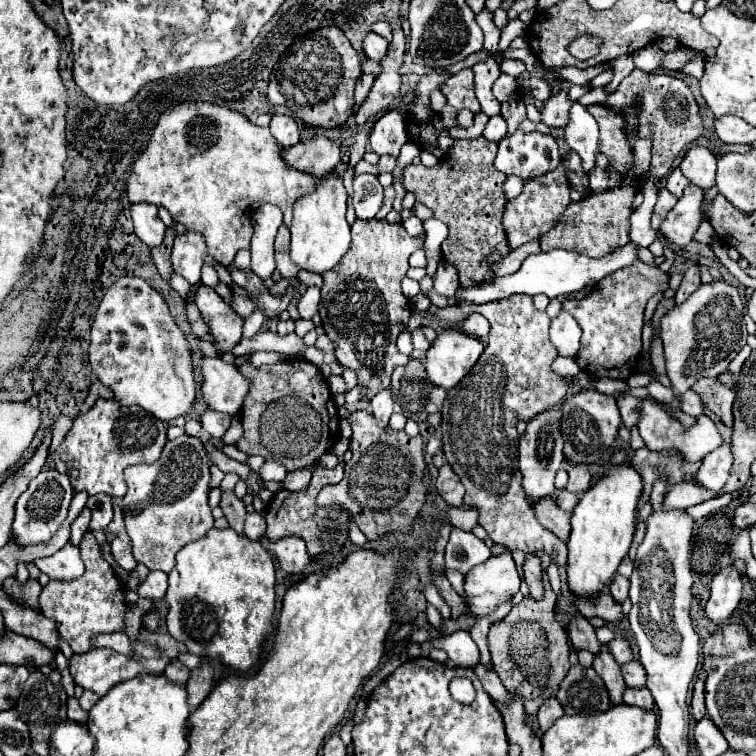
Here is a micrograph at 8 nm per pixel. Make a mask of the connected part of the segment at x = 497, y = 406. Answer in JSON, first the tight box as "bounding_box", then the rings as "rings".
{"bounding_box":[427,296,621,622],"rings":[[[511,296],[507,300],[487,302],[481,306],[463,302],[461,306],[437,308],[431,304],[427,312],[437,316],[439,324],[444,327],[463,321],[473,312],[481,312],[491,324],[483,356],[459,382],[459,386],[447,392],[441,410],[443,452],[447,464],[465,486],[463,504],[479,508],[479,524],[487,530],[495,544],[521,552],[547,552],[559,566],[563,596],[571,600],[585,618],[597,614],[607,622],[619,622],[621,604],[613,602],[609,592],[601,594],[597,602],[581,602],[581,598],[573,598],[573,594],[569,594],[569,584],[565,582],[567,546],[553,538],[553,534],[537,522],[535,512],[521,488],[521,474],[517,470],[519,436],[515,426],[519,420],[529,422],[533,416],[553,408],[567,394],[565,380],[551,370],[551,362],[557,358],[557,348],[549,342],[549,316],[535,310],[533,298],[529,296]]]}

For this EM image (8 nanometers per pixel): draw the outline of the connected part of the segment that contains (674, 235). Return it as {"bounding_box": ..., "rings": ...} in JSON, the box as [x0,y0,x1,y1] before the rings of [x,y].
{"bounding_box":[659,184,703,248],"rings":[[[689,184],[679,202],[663,220],[659,234],[671,244],[685,248],[693,240],[693,232],[701,224],[701,202],[703,194],[699,194],[699,186]]]}

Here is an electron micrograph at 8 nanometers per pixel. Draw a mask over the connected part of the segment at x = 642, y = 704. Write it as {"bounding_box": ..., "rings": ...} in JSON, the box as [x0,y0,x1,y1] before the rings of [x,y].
{"bounding_box":[623,688,655,708],"rings":[[[625,688],[623,702],[631,706],[639,706],[639,708],[655,708],[655,702],[647,688]]]}

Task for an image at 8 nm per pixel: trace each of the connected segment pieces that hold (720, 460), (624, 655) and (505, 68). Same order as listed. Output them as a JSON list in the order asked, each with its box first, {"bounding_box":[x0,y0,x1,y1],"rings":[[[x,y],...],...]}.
[{"bounding_box":[695,422,733,492],"rings":[[[715,422],[717,428],[721,430],[725,444],[717,450],[713,450],[711,454],[707,454],[703,458],[703,466],[701,470],[695,474],[695,480],[705,486],[711,492],[719,492],[721,486],[725,486],[727,478],[729,478],[729,470],[733,464],[733,456],[731,456],[731,446],[729,446],[729,436],[731,436],[731,428]]]},{"bounding_box":[609,638,633,664],"rings":[[[615,638],[615,640],[611,640],[611,642],[609,642],[609,650],[611,650],[611,654],[615,656],[615,660],[617,660],[619,664],[625,664],[625,662],[633,660],[631,646],[629,646],[627,640],[623,640],[623,638]]]},{"bounding_box":[501,58,525,76],"rings":[[[505,58],[503,64],[501,64],[501,72],[503,74],[509,74],[509,76],[519,76],[521,72],[525,70],[525,64],[521,60],[511,60],[511,58]]]}]

